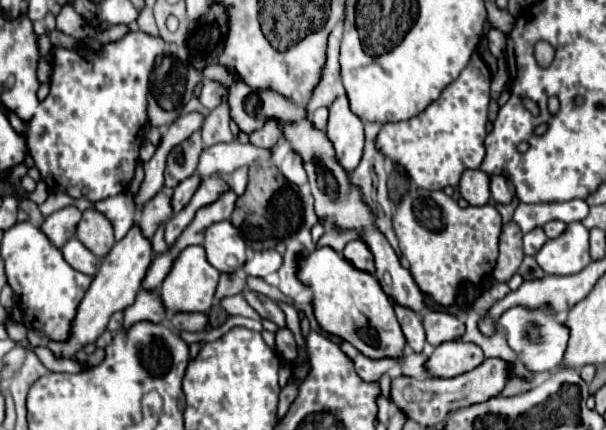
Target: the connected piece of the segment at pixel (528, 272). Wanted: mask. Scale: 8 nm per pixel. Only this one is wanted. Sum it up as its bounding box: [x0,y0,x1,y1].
[518,257,546,281]

